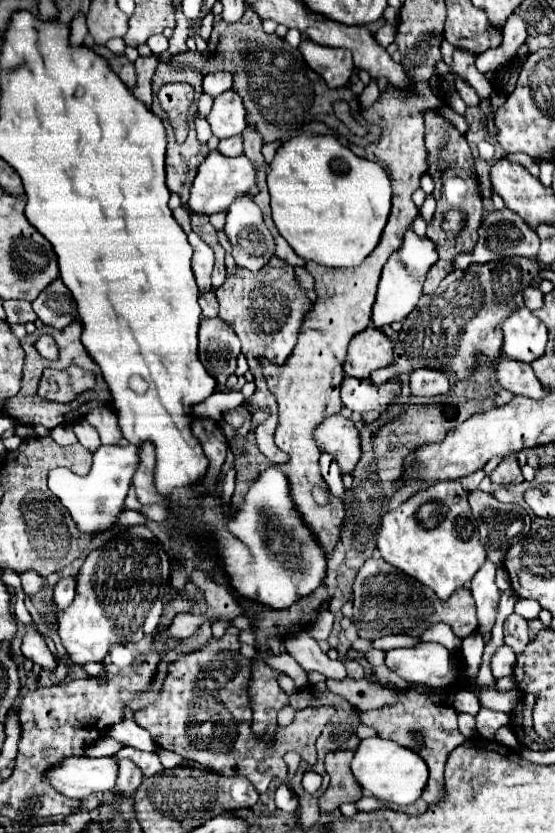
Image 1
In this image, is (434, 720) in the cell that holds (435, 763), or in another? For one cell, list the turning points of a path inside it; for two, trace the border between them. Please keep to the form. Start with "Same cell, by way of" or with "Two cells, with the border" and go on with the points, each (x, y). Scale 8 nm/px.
Same cell, by way of (428, 741)

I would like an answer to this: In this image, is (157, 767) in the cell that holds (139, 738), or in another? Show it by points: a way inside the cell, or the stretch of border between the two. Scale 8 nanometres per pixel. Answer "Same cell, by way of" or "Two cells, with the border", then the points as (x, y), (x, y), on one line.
Two cells, with the border (125, 745), (157, 754)

